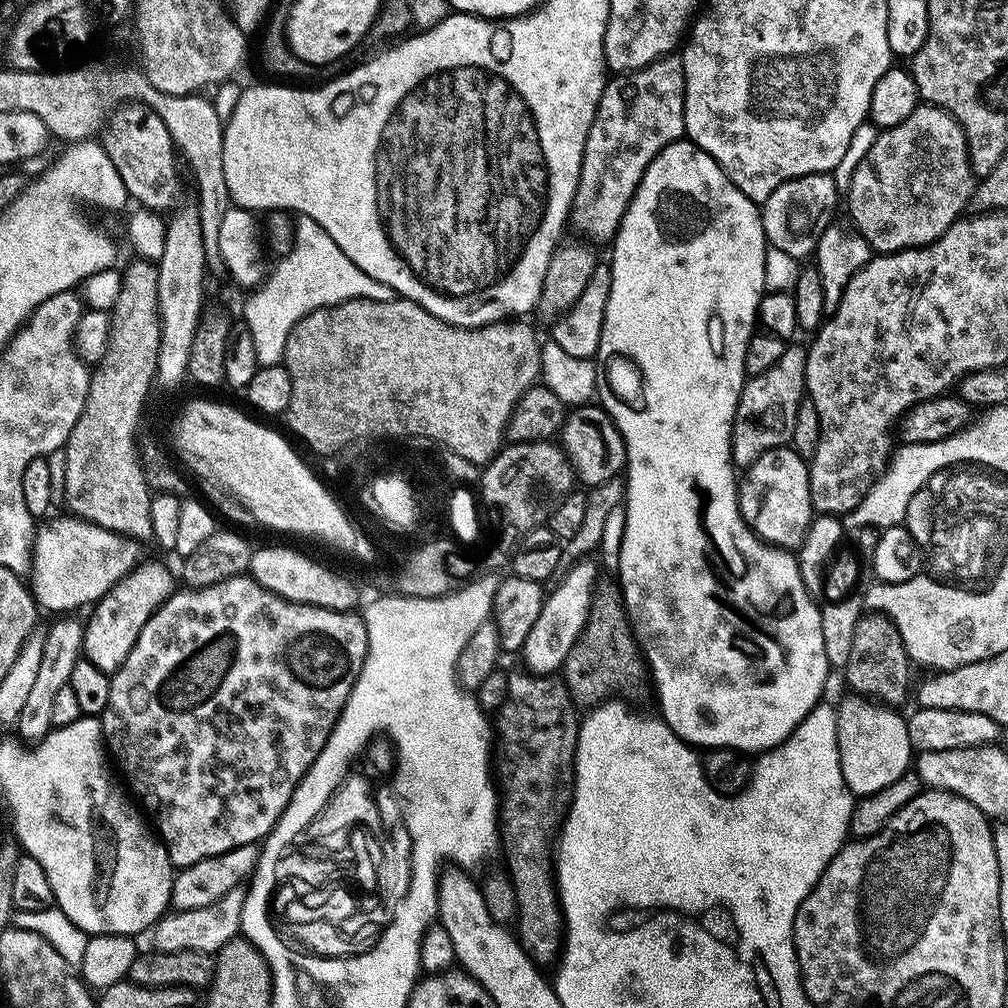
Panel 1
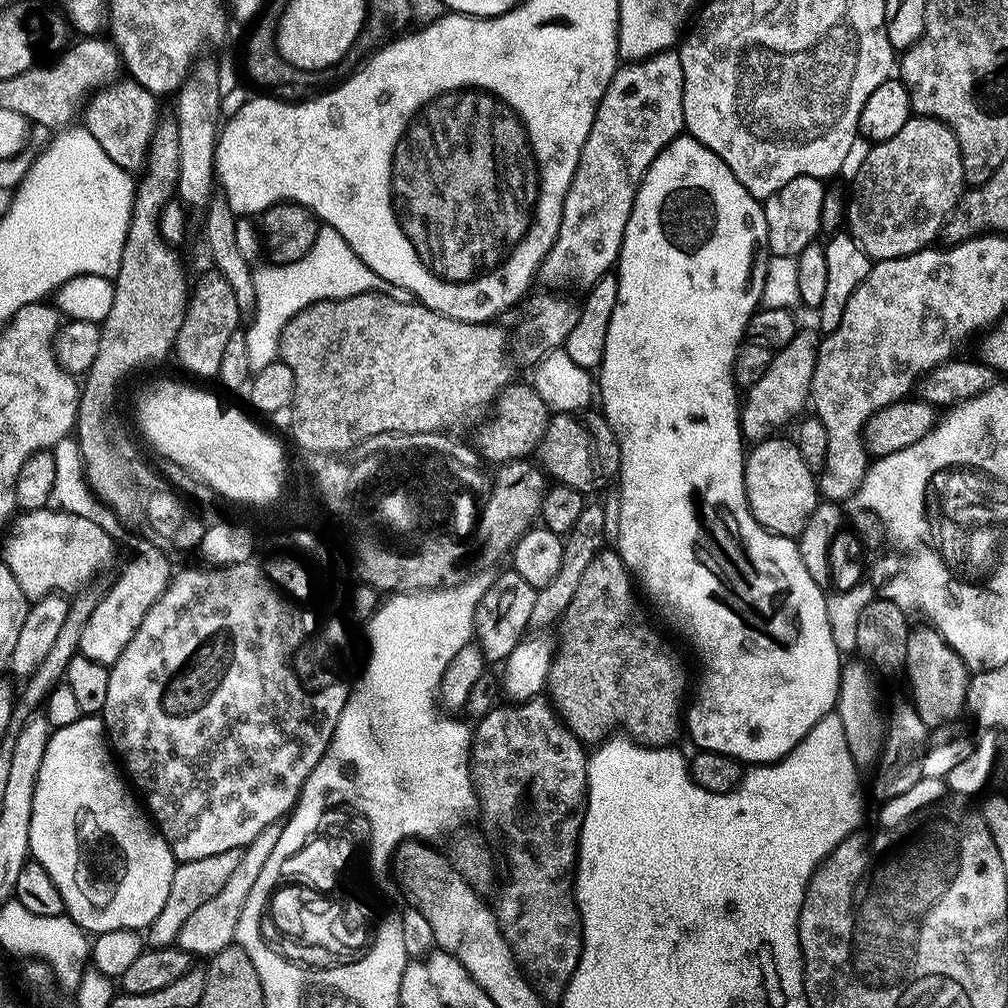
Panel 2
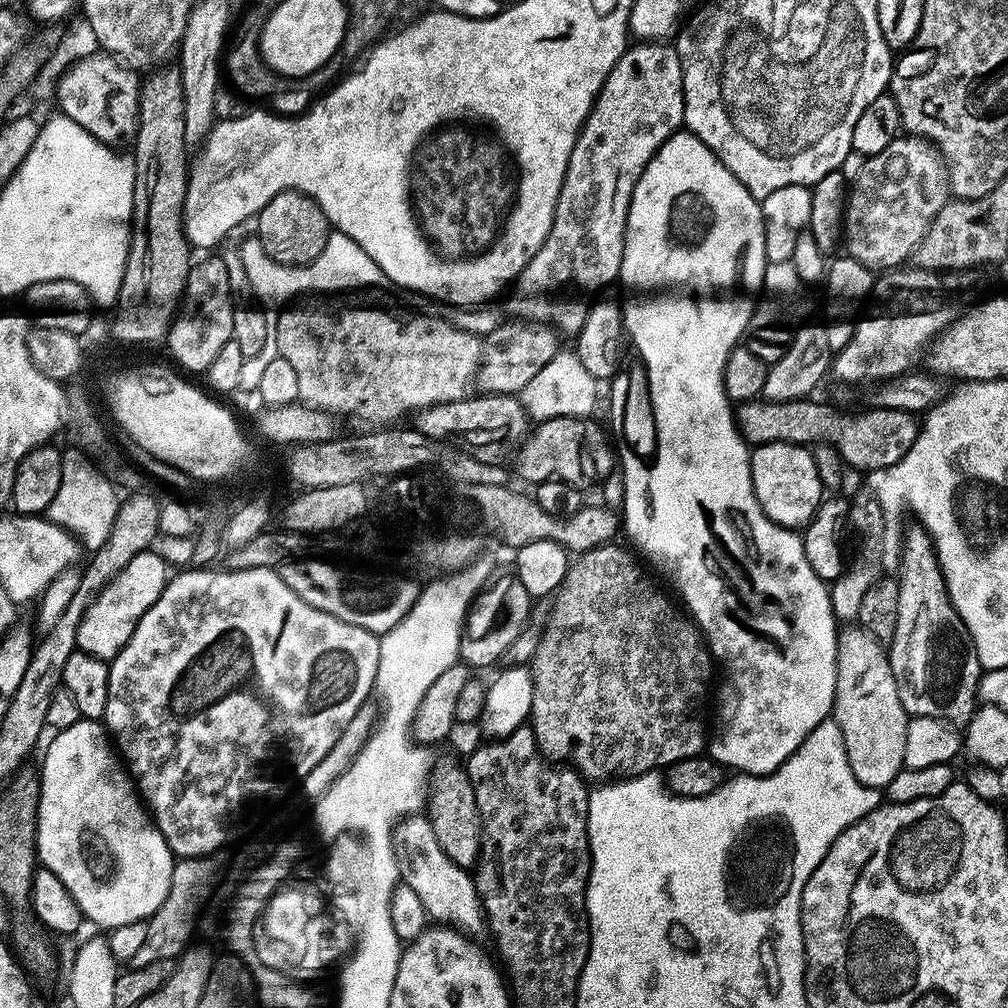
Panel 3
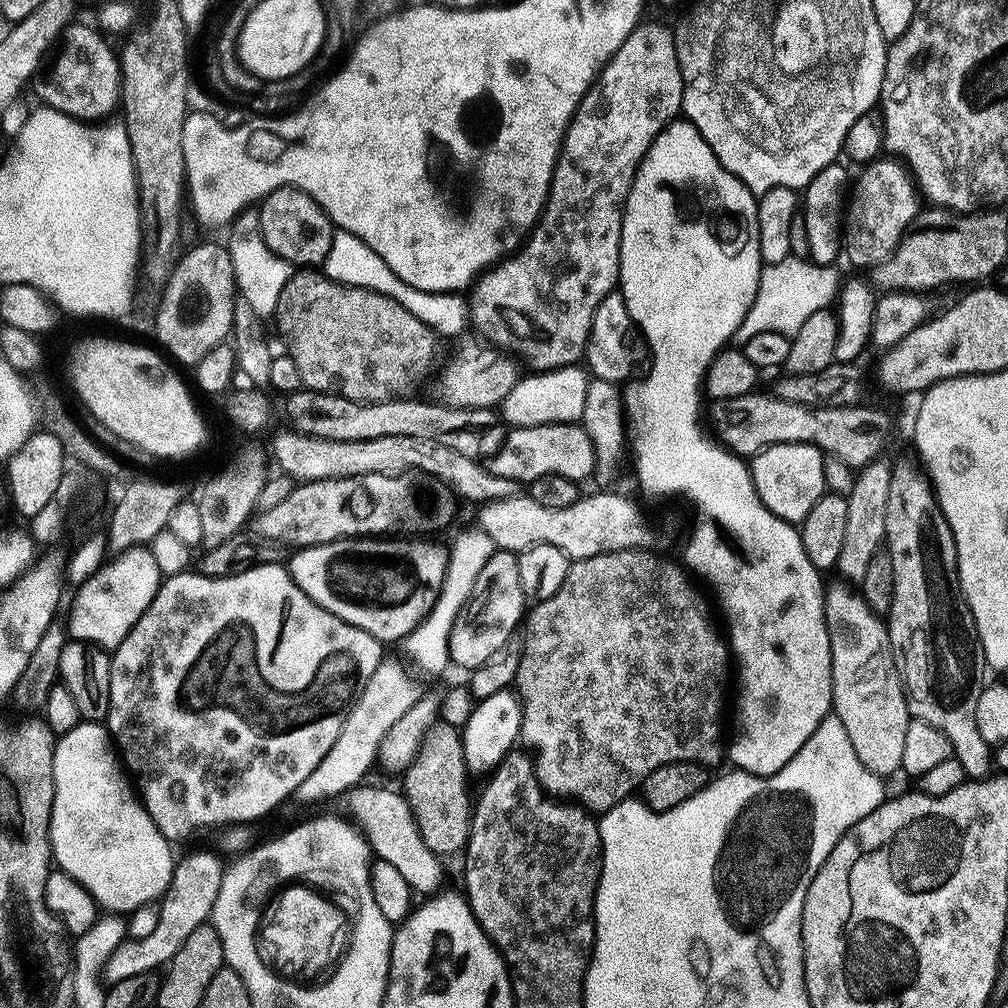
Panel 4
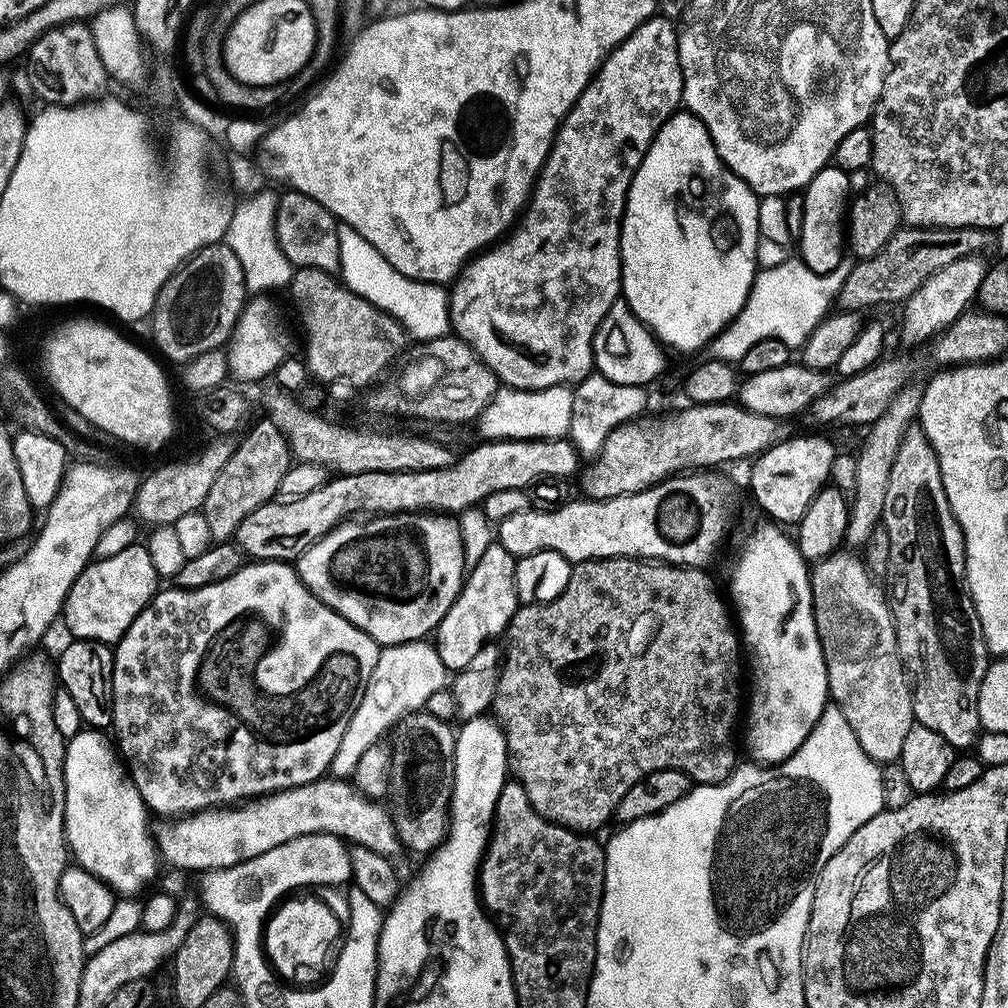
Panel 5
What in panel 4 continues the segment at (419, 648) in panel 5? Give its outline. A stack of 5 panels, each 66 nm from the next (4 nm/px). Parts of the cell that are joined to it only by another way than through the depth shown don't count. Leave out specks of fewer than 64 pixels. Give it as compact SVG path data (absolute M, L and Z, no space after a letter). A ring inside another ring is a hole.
M386 660L374 672L366 684L363 694L353 704L348 713L342 734L331 747L331 752L322 760L317 770L298 788L295 801L304 804L316 804L328 798L334 798L359 787L378 760L381 742L388 736L395 723L410 712L424 695L423 689L415 688L408 682L408 676L402 665Z

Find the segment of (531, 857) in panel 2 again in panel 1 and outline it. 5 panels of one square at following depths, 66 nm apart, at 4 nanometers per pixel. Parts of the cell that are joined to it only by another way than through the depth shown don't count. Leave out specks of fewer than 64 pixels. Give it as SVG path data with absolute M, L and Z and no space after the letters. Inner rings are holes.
M513 675L510 679L510 694L502 704L494 720L498 740L504 743L504 756L508 759L508 773L502 784L502 807L499 827L502 829L502 852L508 855L508 868L516 889L520 907L518 939L525 952L541 966L547 966L559 957L566 940L564 913L560 907L558 885L554 879L554 841L561 831L566 813L574 799L574 773L580 750L580 726L578 705L563 679L552 676Z

